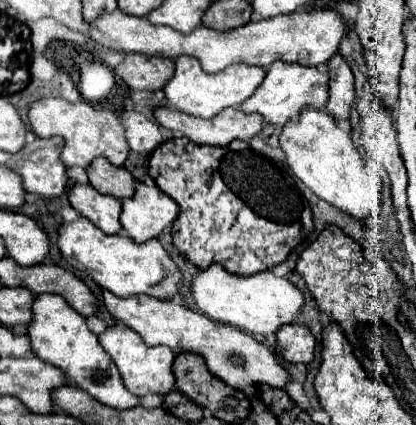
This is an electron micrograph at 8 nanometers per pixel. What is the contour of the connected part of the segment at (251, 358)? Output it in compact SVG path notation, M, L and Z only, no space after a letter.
M104 291L102 297L104 297L104 305L110 311L110 315L114 319L122 321L124 325L128 325L130 329L134 329L136 333L140 333L148 347L166 345L166 347L174 349L176 353L182 353L182 351L198 353L208 361L206 365L216 379L224 381L226 385L232 385L232 389L236 387L238 391L242 391L248 397L256 397L258 385L270 385L276 389L284 389L286 383L290 381L288 369L284 369L276 361L274 353L268 347L264 347L262 343L258 343L246 331L240 331L240 329L224 325L224 323L214 323L206 315L184 309L178 303L152 299L148 295L116 297L114 293Z

